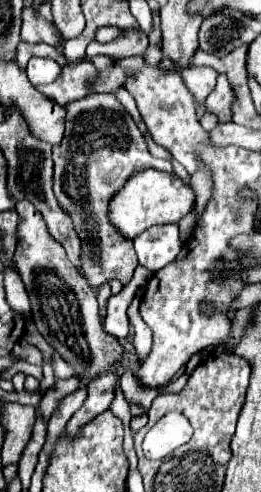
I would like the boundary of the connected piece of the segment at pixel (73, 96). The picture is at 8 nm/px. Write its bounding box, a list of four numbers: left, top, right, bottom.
[37,62,96,106]

